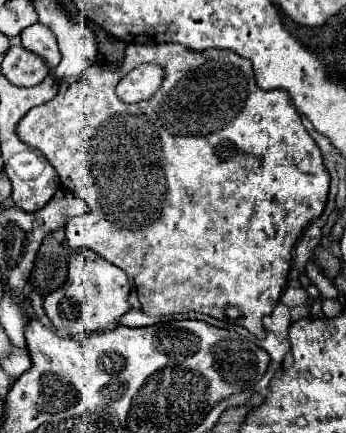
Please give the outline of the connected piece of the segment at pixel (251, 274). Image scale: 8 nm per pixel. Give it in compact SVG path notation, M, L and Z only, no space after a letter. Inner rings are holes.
M162 43L162 45L128 45L124 51L124 61L120 65L120 71L106 71L98 65L88 65L86 71L80 77L70 77L62 79L58 85L58 93L52 101L42 103L32 107L26 117L22 117L16 125L18 137L30 145L36 147L44 153L44 157L50 161L50 165L58 171L62 179L62 187L72 191L76 197L80 197L88 207L90 213L72 217L66 223L66 239L74 249L92 249L106 261L114 263L116 267L124 269L128 277L134 281L134 287L138 291L138 299L142 303L142 311L146 315L172 315L172 313L206 313L210 317L216 317L220 321L226 321L226 307L236 307L240 311L238 317L234 317L234 323L246 327L252 335L258 339L266 337L266 331L262 327L262 317L270 315L274 305L278 303L282 295L282 287L286 285L286 275L290 271L290 257L292 257L292 247L296 245L296 239L300 237L304 225L308 225L312 219L318 219L324 211L326 197L328 197L328 185L330 185L330 175L322 165L322 155L316 145L316 141L310 137L306 131L300 113L292 105L290 97L282 89L272 89L264 91L254 83L252 75L252 65L248 59L242 59L234 51L190 51L178 43ZM140 63L160 63L166 67L166 79L160 91L156 91L148 101L136 103L136 105L126 105L122 103L114 87L116 83L134 67ZM138 151L138 155L130 155Z

